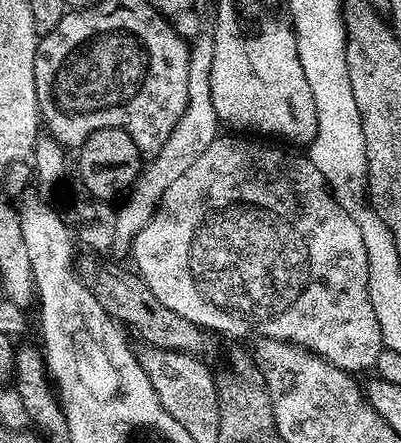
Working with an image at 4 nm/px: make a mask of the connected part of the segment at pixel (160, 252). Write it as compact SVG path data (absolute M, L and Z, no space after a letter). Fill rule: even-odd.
M218 137L210 144L200 157L196 158L191 166L164 193L161 206L140 233L136 234L132 262L139 275L180 317L188 317L188 321L198 323L215 333L226 335L246 335L255 331L255 336L282 339L284 342L295 343L306 347L314 354L326 358L328 362L342 370L351 373L374 369L377 358L383 349L380 321L376 321L376 309L372 309L372 301L368 293L368 253L364 249L364 237L360 233L360 223L352 218L344 208L338 206L337 201L330 191L329 185L316 169L316 165L305 154L298 154L295 159L289 156L279 156L278 151L263 149L263 147L250 146L250 143L227 142L223 137Z

